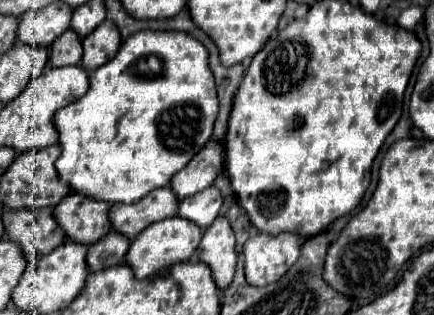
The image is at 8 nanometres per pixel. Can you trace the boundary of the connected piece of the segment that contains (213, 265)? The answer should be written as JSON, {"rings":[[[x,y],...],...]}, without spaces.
{"rings":[[[218,217],[210,229],[206,229],[196,255],[202,263],[212,269],[212,277],[218,289],[226,289],[234,277],[236,251],[234,251],[234,231],[226,217]]]}

